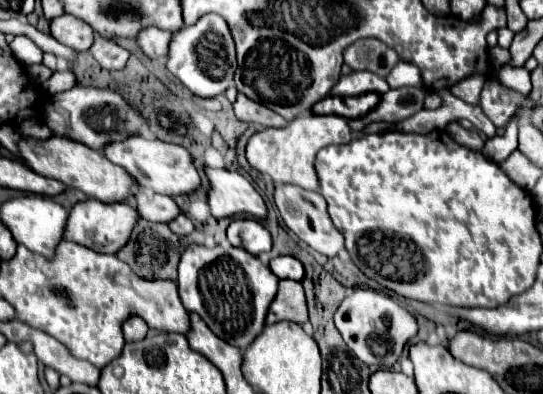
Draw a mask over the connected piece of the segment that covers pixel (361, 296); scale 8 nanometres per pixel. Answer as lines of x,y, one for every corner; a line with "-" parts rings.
355,288
347,294
335,312
335,326
341,332
349,350
365,364
373,366
393,366
407,340
417,334
417,320
405,308
401,308
393,298
379,294
375,290

